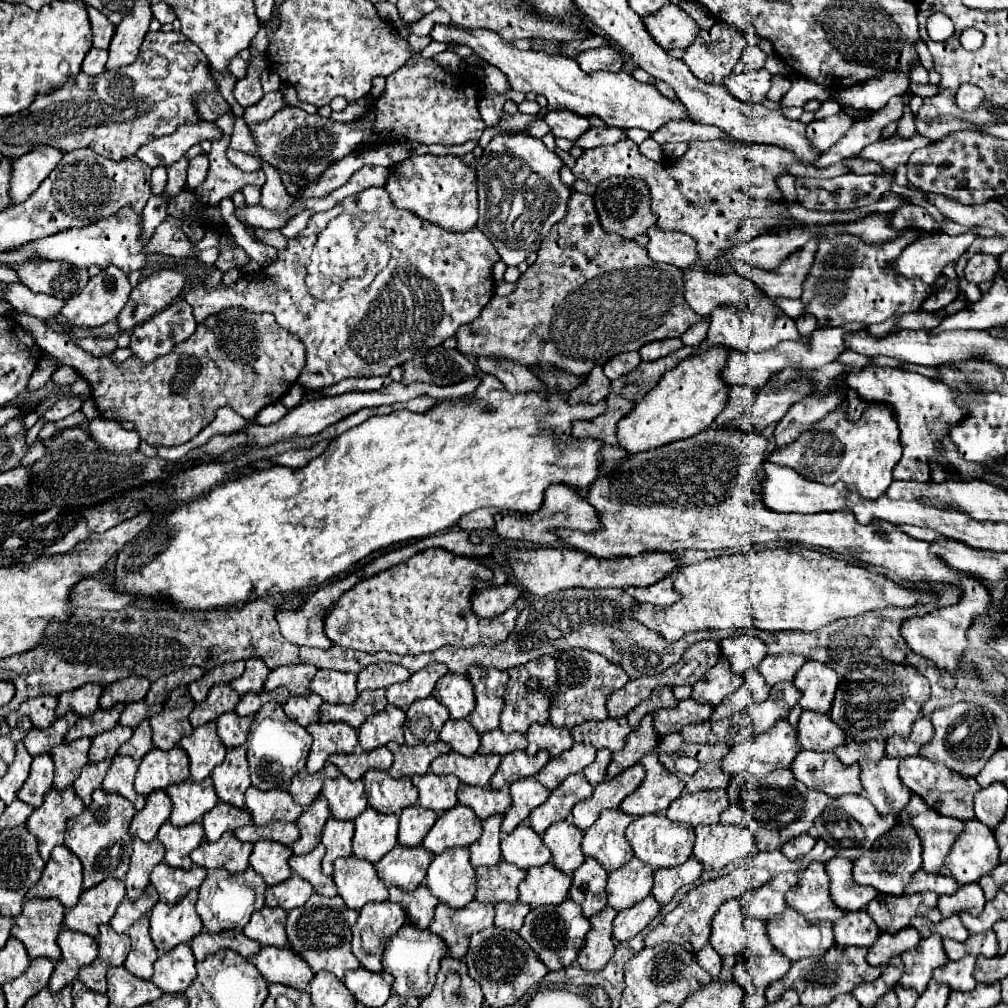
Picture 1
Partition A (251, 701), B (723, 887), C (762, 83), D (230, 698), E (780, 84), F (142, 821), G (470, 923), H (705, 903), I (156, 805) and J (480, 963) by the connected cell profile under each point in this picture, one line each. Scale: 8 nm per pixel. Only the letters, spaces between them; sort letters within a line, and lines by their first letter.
A
B H
C
D
E
F I
G
J

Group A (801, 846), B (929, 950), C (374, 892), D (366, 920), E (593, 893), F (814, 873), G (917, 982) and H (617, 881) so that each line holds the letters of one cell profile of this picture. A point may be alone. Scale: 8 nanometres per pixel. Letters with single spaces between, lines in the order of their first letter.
A
B G
C
D
E
F
H

